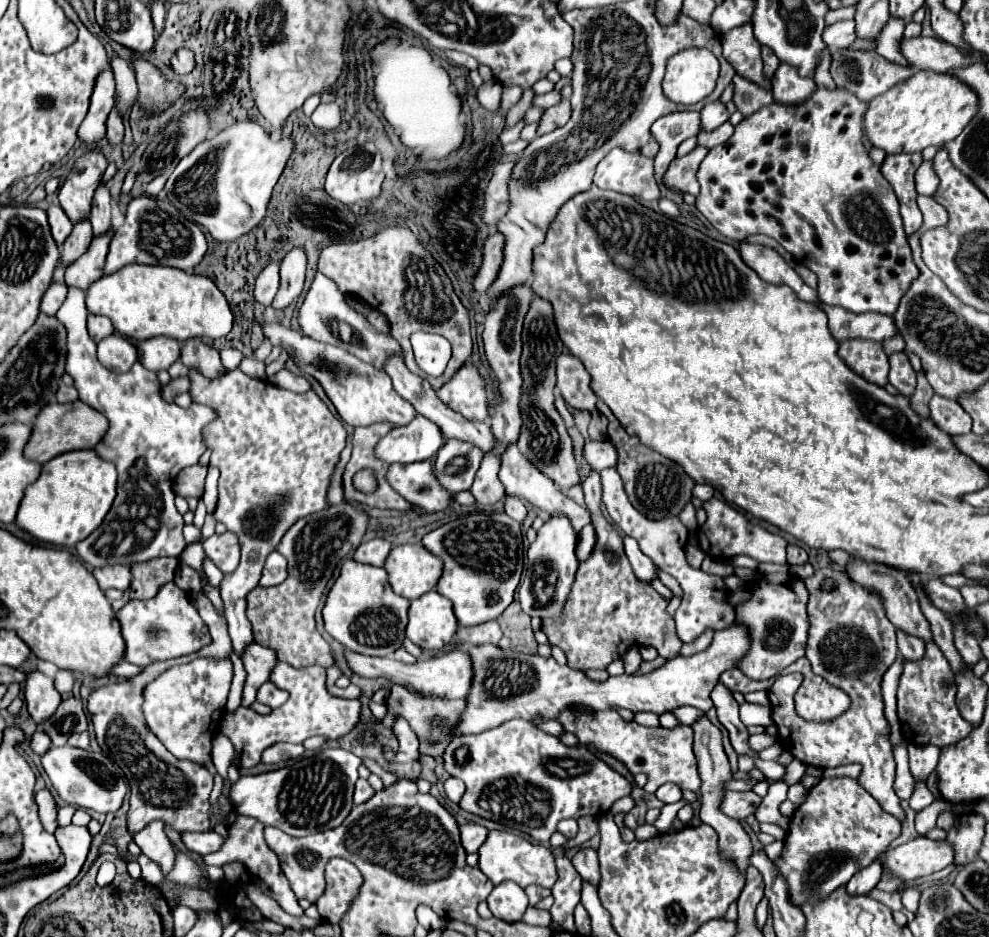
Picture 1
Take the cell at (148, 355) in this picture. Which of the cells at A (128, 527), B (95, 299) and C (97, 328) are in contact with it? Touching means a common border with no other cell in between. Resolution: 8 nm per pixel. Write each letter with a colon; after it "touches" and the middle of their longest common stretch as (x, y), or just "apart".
A: touches (146, 367)
B: touches (162, 335)
C: apart

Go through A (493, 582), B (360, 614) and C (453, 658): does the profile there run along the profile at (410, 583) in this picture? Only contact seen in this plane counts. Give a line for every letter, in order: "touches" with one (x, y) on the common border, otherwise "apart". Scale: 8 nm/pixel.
A: touches (439, 558)
B: touches (392, 587)
C: apart

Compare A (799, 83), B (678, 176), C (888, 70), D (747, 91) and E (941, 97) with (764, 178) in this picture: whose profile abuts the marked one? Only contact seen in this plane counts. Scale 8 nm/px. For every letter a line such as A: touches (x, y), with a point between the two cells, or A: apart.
A: touches (797, 103)
B: touches (697, 171)
C: touches (853, 92)
D: touches (759, 108)
E: touches (863, 117)

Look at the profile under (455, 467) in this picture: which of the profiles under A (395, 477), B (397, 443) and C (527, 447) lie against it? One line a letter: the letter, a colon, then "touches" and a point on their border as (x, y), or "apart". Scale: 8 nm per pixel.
A: touches (440, 482)
B: touches (438, 450)
C: apart

